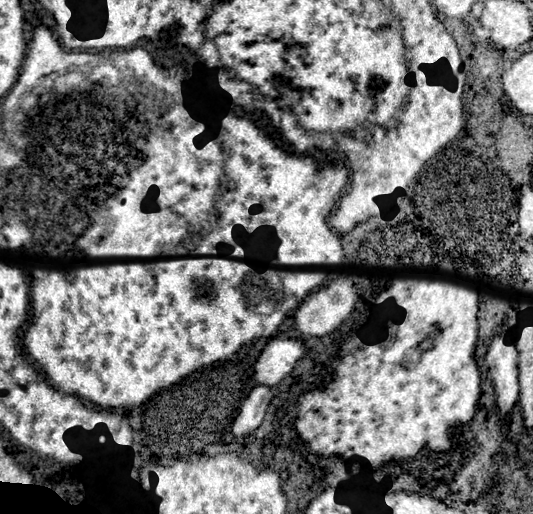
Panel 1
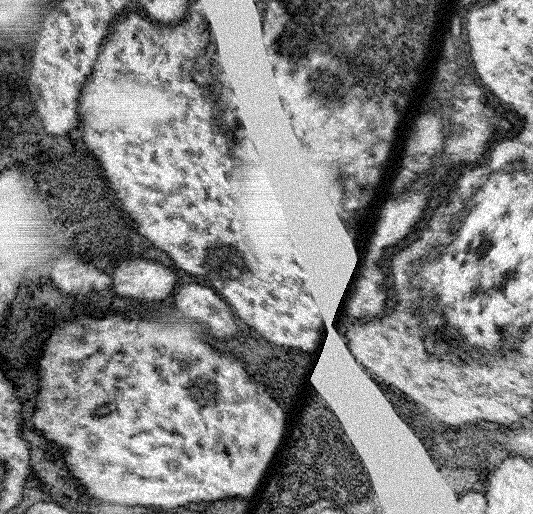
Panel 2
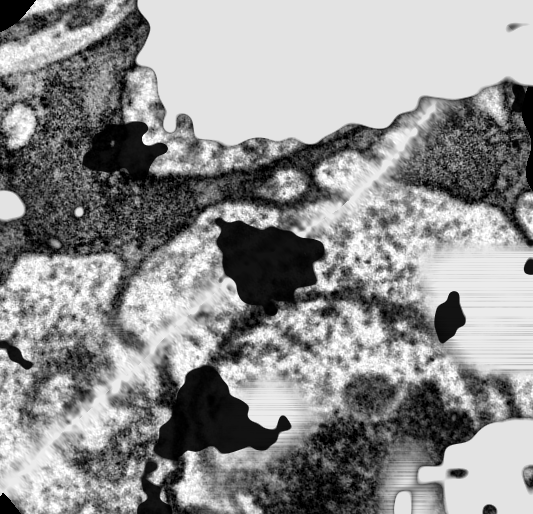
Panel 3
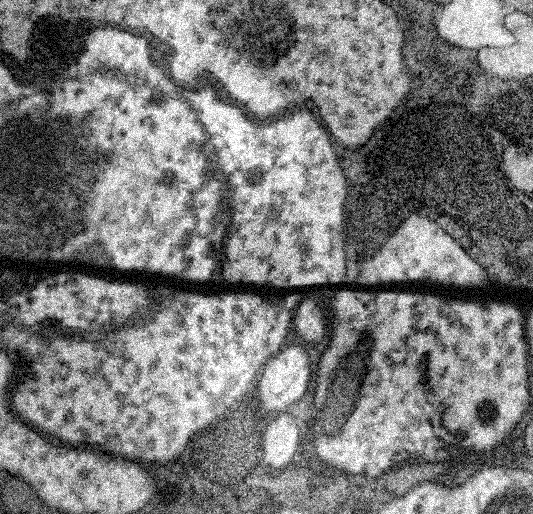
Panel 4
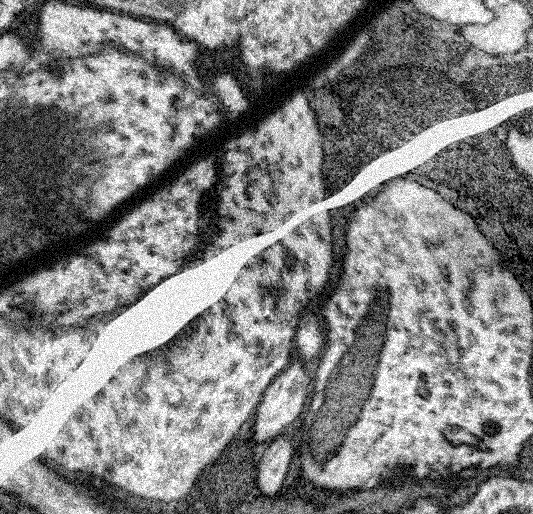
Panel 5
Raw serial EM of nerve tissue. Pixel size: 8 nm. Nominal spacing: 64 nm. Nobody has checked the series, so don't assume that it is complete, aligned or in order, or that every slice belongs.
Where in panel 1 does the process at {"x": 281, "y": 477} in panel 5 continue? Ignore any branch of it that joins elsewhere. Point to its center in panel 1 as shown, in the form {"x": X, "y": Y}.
{"x": 252, "y": 413}

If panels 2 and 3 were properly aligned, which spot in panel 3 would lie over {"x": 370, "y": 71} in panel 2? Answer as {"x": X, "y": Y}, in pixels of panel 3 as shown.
{"x": 354, "y": 429}

